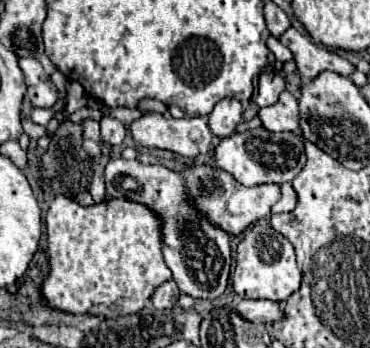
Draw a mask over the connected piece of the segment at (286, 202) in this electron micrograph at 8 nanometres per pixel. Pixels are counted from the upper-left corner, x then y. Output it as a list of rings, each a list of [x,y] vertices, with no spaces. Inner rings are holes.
[[[286,183],[286,185],[280,185],[280,189],[282,189],[282,197],[280,197],[280,201],[276,201],[276,203],[272,205],[272,213],[292,211],[294,205],[296,205],[296,193],[294,193],[292,185]]]

